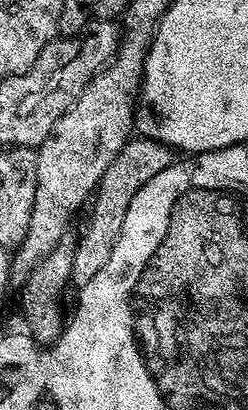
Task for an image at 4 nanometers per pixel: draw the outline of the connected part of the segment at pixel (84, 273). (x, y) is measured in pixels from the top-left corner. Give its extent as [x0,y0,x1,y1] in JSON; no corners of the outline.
[71,135,174,289]

